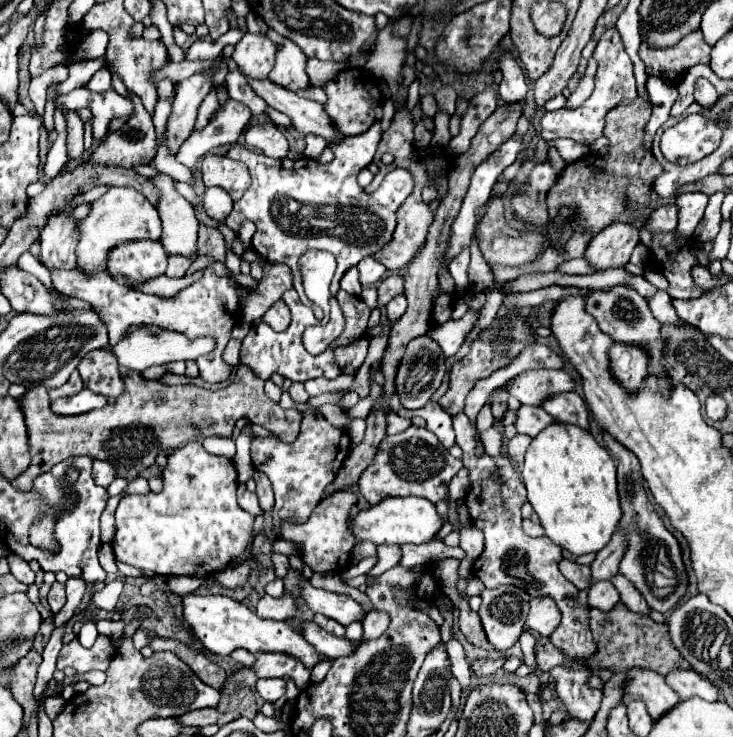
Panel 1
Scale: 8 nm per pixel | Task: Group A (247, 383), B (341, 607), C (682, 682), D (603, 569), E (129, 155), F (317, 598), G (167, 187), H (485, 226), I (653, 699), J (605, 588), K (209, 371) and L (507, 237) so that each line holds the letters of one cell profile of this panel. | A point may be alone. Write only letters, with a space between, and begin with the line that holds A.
A
B F
C
D
E
G
H L
I
J
K

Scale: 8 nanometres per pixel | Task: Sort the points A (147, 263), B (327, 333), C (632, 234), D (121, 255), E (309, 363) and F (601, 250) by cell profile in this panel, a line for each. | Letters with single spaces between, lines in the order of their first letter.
A D
B
C F
E

